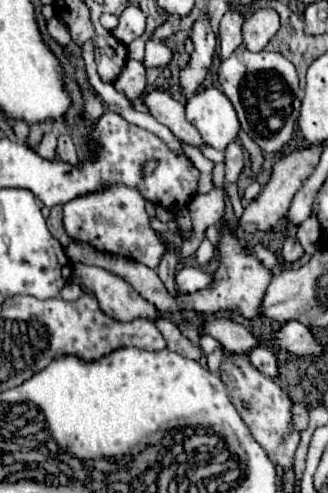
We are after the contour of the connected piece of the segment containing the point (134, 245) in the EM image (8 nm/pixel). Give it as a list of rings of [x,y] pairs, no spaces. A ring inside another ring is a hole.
[[[112,186],[100,190],[100,194],[88,194],[84,198],[74,198],[64,204],[64,230],[72,240],[88,244],[100,252],[110,252],[146,264],[158,270],[162,256],[168,252],[168,242],[150,226],[150,216],[146,212],[146,200],[134,188]]]

